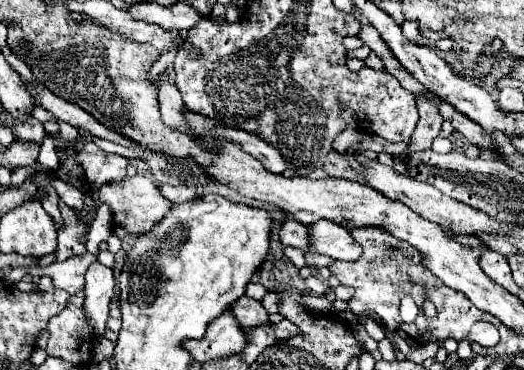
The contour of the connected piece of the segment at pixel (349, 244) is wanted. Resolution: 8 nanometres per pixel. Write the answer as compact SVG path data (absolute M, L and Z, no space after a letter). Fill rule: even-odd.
M320 220L308 228L312 230L312 248L318 254L326 254L344 262L354 262L362 256L362 246L348 234L348 230L344 230L344 226Z

